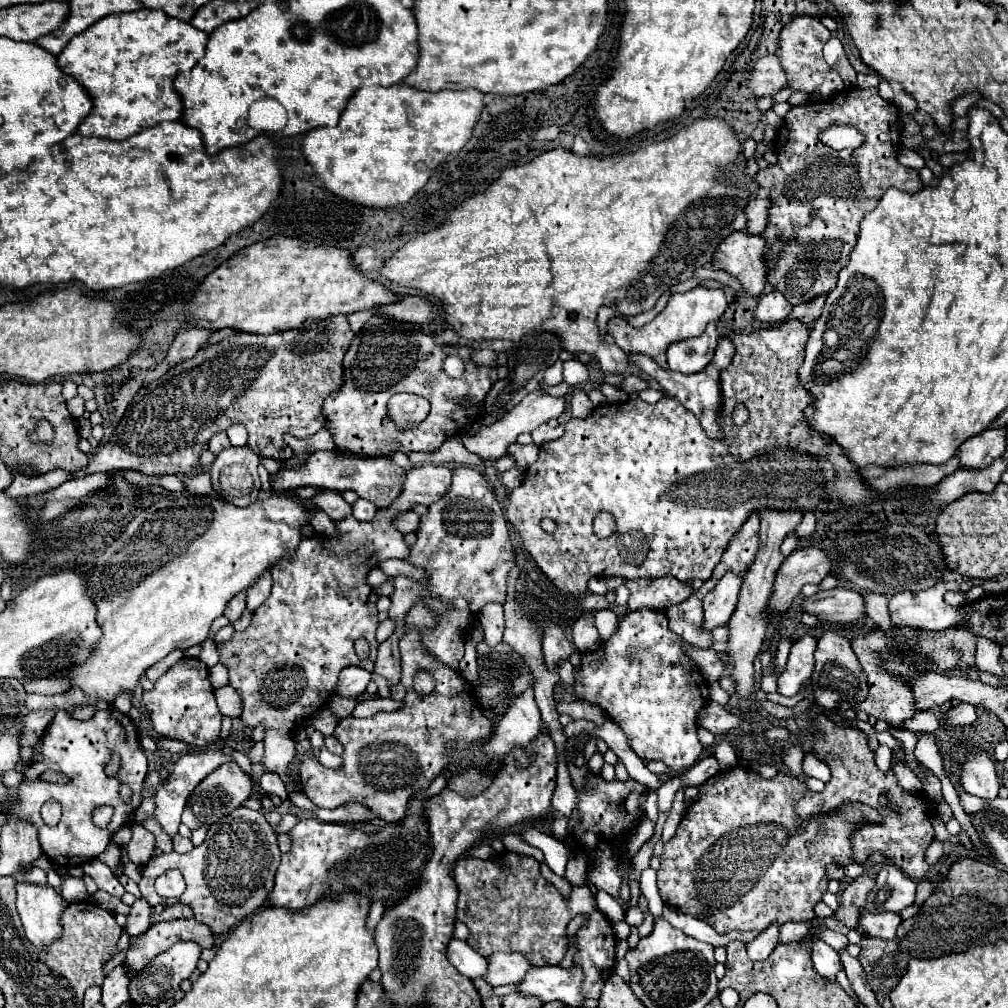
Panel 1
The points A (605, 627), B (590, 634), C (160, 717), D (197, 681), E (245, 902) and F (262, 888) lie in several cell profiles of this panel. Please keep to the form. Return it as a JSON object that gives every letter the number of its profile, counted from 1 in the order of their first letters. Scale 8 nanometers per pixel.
{"A":1,"B":2,"C":3,"D":3,"E":4,"F":4}

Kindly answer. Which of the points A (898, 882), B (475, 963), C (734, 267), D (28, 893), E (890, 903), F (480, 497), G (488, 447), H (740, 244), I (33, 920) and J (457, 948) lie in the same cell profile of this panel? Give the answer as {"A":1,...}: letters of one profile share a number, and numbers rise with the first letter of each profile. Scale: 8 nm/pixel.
{"A":1,"B":2,"C":3,"D":4,"E":1,"F":5,"G":6,"H":3,"I":4,"J":2}

